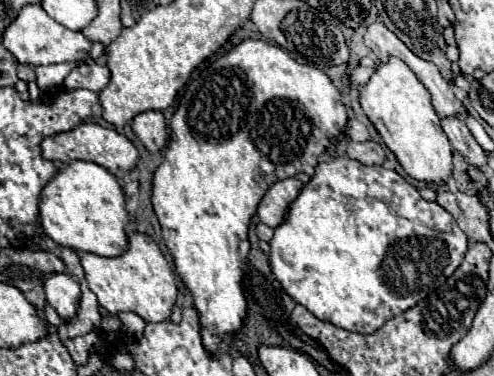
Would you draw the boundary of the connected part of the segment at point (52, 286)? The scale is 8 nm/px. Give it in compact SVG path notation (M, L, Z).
M49 274L45 278L45 296L47 296L47 302L55 308L55 312L63 320L69 322L69 320L77 318L81 290L79 290L79 284L75 282L73 276Z

